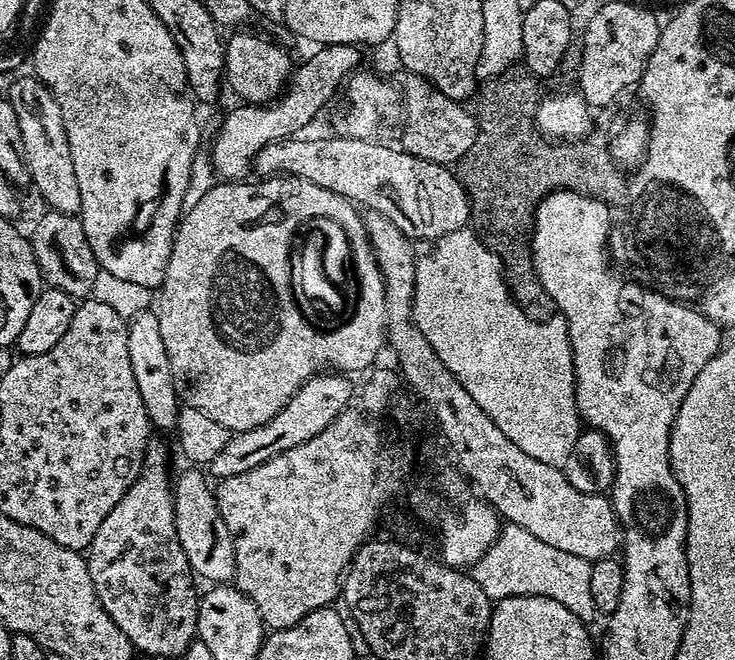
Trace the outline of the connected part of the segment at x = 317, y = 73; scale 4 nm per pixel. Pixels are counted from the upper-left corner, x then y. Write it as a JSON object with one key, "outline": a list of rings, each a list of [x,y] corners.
{"outline":[[[326,44],[315,49],[316,52],[305,64],[297,63],[288,78],[283,92],[270,104],[241,103],[220,124],[220,133],[212,144],[211,164],[217,177],[228,182],[240,182],[247,172],[254,168],[256,155],[266,146],[279,140],[295,137],[328,103],[332,95],[345,87],[346,81],[361,67],[361,49],[354,44]]]}

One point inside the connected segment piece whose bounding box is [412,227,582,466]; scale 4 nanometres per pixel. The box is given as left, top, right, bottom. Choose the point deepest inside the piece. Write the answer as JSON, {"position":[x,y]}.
{"position":[521,371]}

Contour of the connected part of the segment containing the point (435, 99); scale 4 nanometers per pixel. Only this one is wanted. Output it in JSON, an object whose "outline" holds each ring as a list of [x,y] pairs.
{"outline":[[[405,71],[403,75],[400,82],[398,81],[398,89],[403,111],[412,115],[410,151],[418,158],[426,158],[435,164],[452,166],[460,162],[480,132],[481,125],[477,117],[471,111],[468,113],[461,101],[452,100],[442,94],[442,90],[438,90],[425,76],[409,71]]]}

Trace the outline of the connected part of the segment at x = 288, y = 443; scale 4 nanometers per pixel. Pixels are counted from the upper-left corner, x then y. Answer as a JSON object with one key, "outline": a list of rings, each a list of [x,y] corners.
{"outline":[[[317,374],[305,380],[297,392],[292,395],[290,402],[282,406],[280,413],[270,422],[262,426],[254,426],[254,430],[237,432],[232,435],[230,442],[214,458],[210,472],[217,481],[225,480],[238,474],[246,474],[246,470],[254,470],[254,466],[262,466],[262,462],[270,462],[282,450],[290,450],[294,446],[302,446],[302,442],[310,442],[316,434],[322,434],[326,426],[330,426],[338,414],[349,407],[352,400],[352,384],[344,374]]]}

